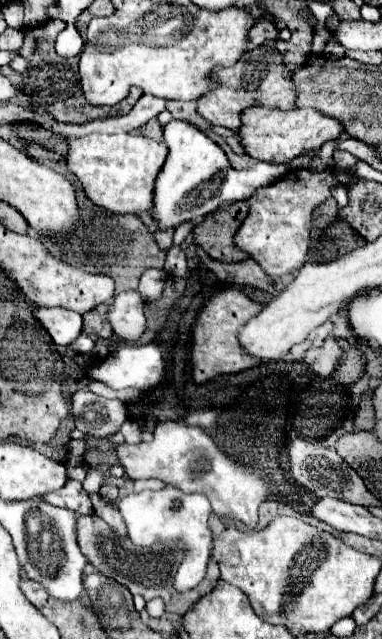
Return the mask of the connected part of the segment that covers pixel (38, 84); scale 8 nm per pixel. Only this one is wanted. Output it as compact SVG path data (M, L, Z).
M48 21L42 27L24 27L24 45L18 49L18 53L30 61L30 71L26 75L22 75L22 89L28 95L30 103L42 111L48 111L56 121L64 121L64 123L86 123L92 119L104 119L104 117L118 117L118 115L126 115L134 103L142 97L142 91L138 87L130 89L130 95L114 105L114 107L94 107L90 105L82 91L80 91L80 83L78 83L78 57L72 59L64 59L56 53L54 49L54 41L58 37L58 33L64 29L64 21Z

